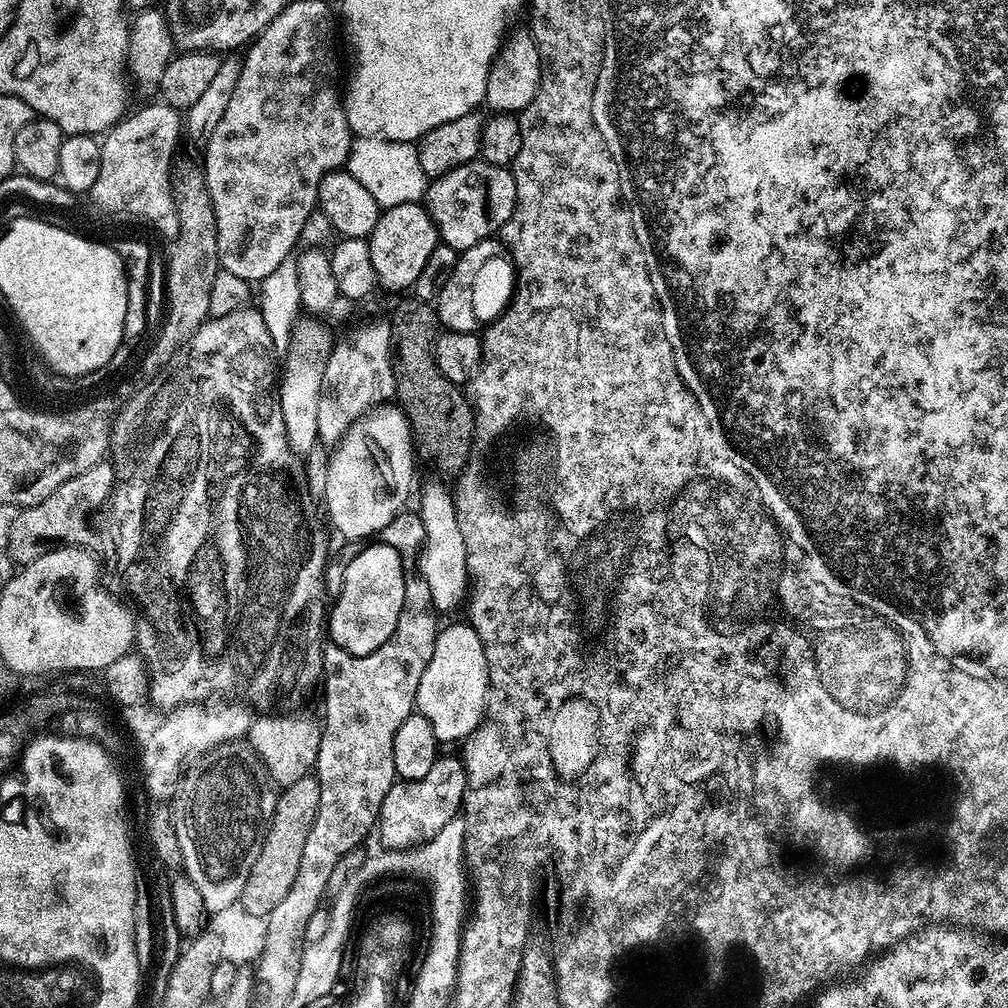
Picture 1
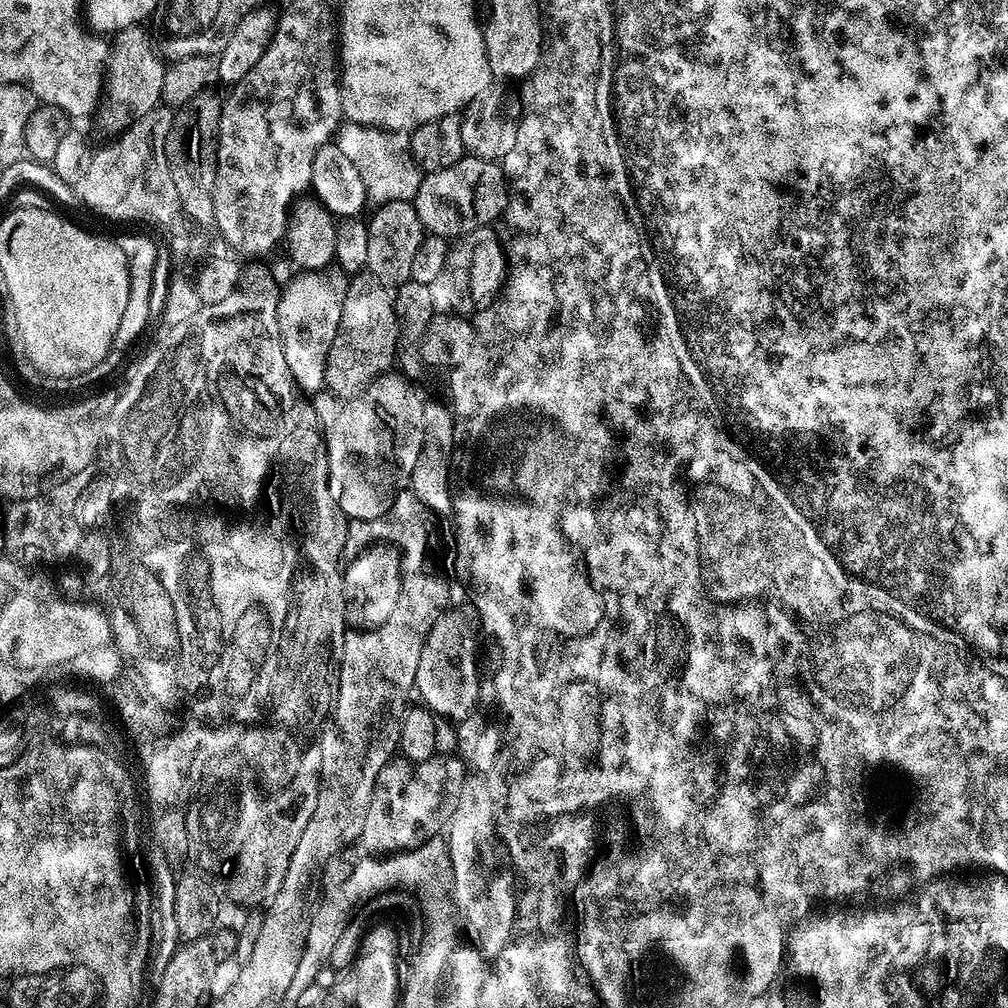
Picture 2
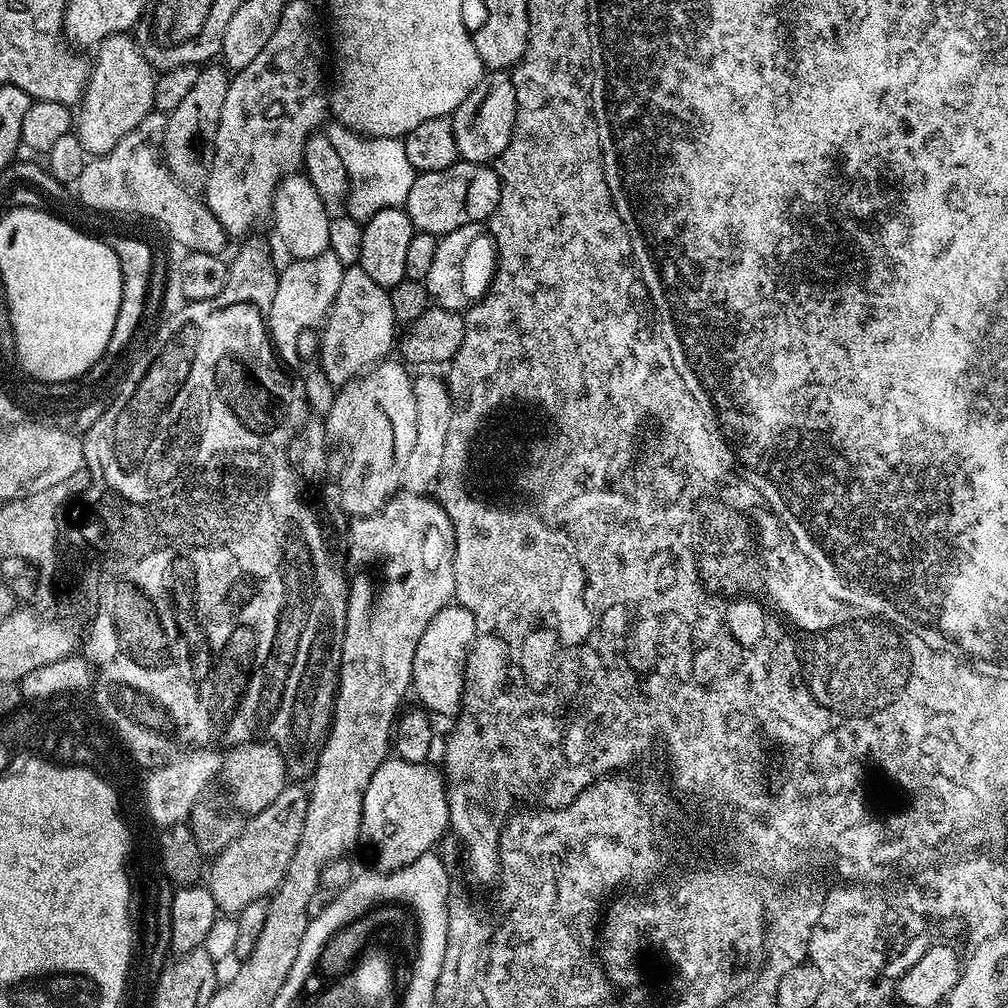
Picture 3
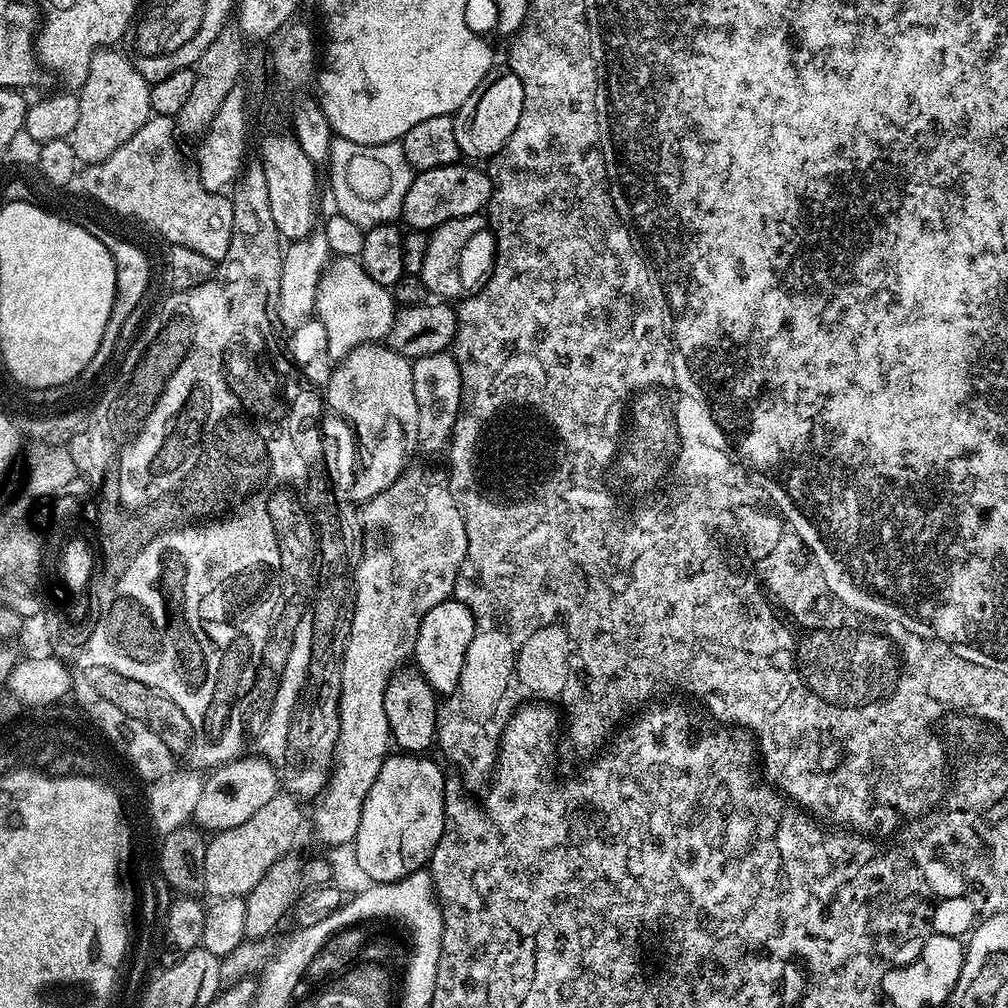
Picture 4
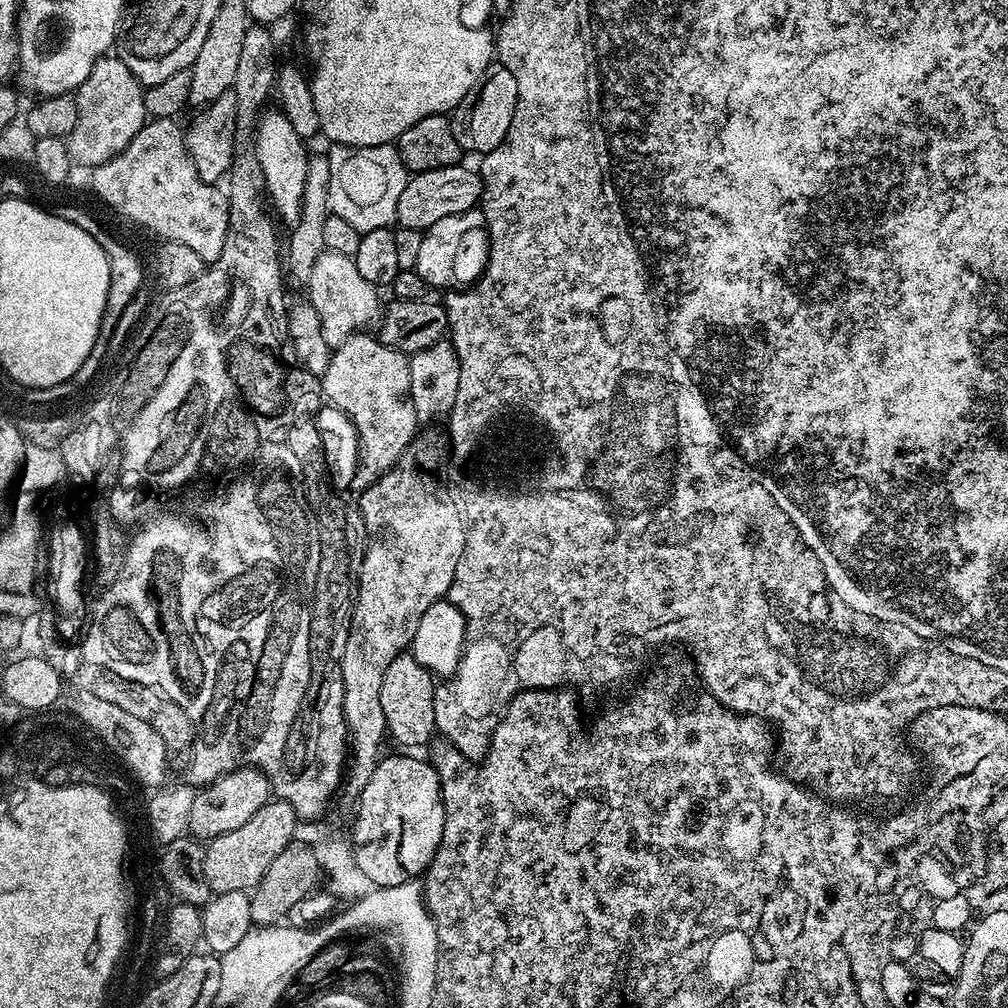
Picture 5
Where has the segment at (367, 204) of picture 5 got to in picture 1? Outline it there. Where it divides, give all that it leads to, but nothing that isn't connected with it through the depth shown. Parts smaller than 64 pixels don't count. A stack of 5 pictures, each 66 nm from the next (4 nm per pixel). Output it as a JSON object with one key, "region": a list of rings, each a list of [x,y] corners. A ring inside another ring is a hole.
{"region":[[[356,136],[348,152],[346,170],[358,178],[358,182],[362,182],[370,194],[374,194],[374,202],[378,202],[381,209],[421,203],[430,183],[430,178],[422,170],[422,162],[418,162],[415,143],[385,140],[382,136]]]}

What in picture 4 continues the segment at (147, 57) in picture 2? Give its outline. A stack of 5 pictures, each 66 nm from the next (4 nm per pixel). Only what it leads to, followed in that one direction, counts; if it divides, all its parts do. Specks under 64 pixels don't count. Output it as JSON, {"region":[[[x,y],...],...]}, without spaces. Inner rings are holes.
{"region":[[[115,47],[97,48],[90,58],[88,72],[82,78],[84,84],[78,88],[78,123],[70,137],[74,154],[81,165],[97,164],[122,142],[130,142],[144,123],[154,114],[150,106],[150,81],[138,71],[127,55],[124,56]]]}

